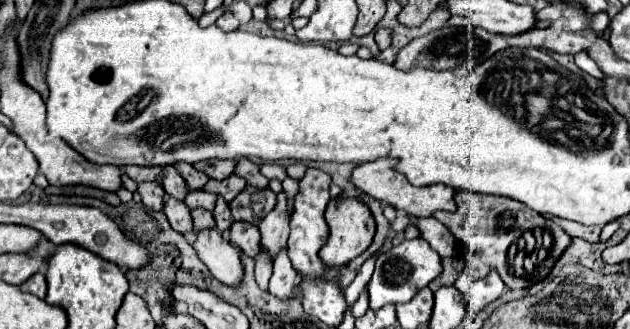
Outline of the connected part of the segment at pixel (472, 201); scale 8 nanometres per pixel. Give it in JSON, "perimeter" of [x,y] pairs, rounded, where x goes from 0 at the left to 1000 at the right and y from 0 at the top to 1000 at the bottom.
{"perimeter":[[[727,578],[724,614],[724,644],[698,638],[689,650],[689,663],[708,681],[714,705],[746,754],[749,772],[762,778],[762,790],[743,790],[740,827],[752,851],[765,845],[771,827],[778,827],[778,815],[787,815],[806,875],[838,875],[873,827],[879,790],[905,742],[905,717],[889,687],[883,687],[876,669],[870,681],[870,669],[854,644],[841,644],[841,632],[813,602]]]}

